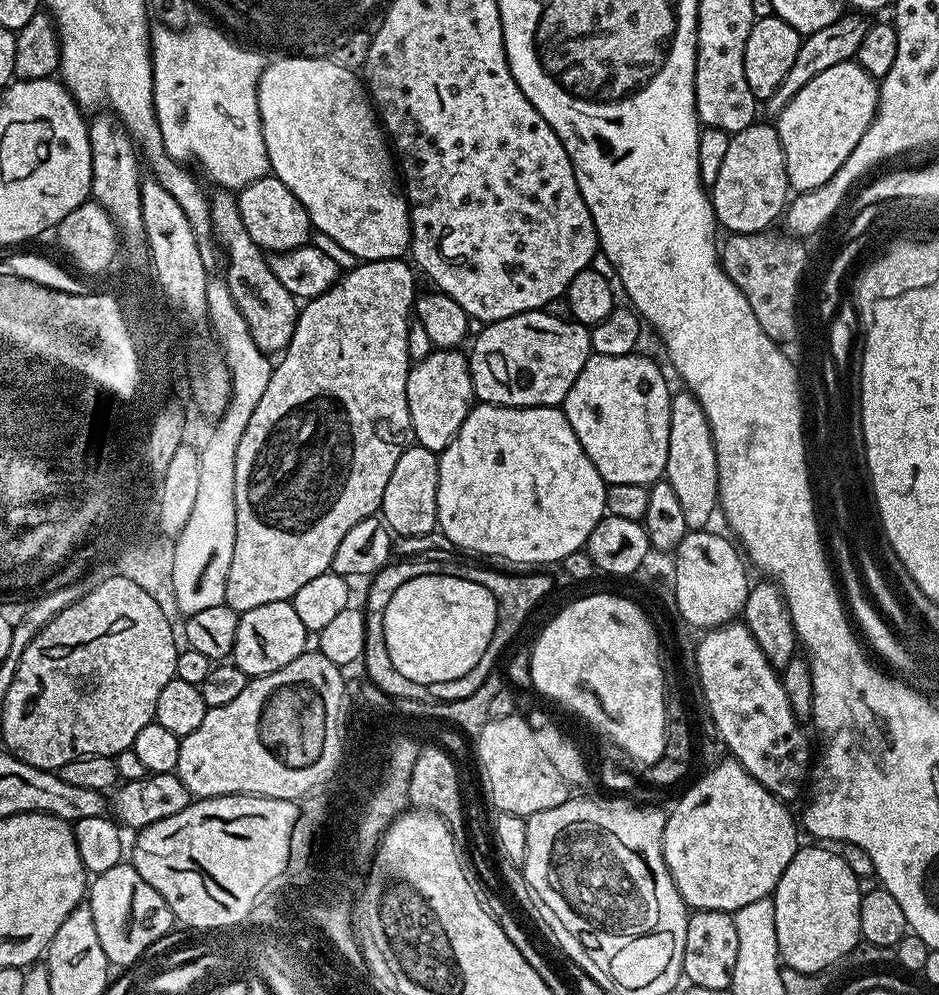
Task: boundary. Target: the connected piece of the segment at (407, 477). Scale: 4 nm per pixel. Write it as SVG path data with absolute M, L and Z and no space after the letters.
M409 446L402 454L402 458L398 458L394 474L390 474L390 482L386 482L386 494L382 494L380 503L382 519L397 537L417 536L437 531L439 469L437 453L419 446Z

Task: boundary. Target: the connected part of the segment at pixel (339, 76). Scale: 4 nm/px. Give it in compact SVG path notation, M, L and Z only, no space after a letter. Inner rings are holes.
M284 54L278 59L273 59L269 63L268 67L264 69L262 78L260 79L260 85L258 86L258 110L260 111L260 121L262 122L262 134L264 135L264 141L266 142L266 150L268 151L268 166L271 175L278 177L282 183L287 186L290 191L296 195L298 202L302 202L302 206L308 211L308 217L312 219L313 229L322 234L328 234L330 238L334 238L335 242L338 242L339 246L344 247L350 252L350 254L356 256L357 261L367 262L369 260L394 260L403 257L405 253L409 251L410 245L412 243L412 217L408 210L408 197L402 191L401 185L398 183L398 164L394 159L393 149L390 147L389 137L386 135L381 123L379 115L368 95L367 87L362 83L361 77L357 75L355 71L351 68L344 68L343 65L336 63L332 58L316 59L314 57L302 57Z

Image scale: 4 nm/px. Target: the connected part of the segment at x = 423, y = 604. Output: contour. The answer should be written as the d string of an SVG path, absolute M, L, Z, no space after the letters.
M432 576L432 580L412 580L412 584L404 584L404 588L396 592L396 600L388 604L386 649L389 650L394 670L421 686L450 682L462 678L462 674L470 674L470 670L478 666L482 654L486 654L486 648L494 637L498 610L494 594L478 582L464 584L464 580L440 580L440 576Z

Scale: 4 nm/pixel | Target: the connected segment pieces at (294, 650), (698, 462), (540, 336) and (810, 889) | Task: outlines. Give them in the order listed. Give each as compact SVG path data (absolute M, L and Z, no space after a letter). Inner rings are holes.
M266 602L266 606L254 606L254 610L243 613L237 622L237 637L234 638L231 663L237 664L246 675L265 676L274 670L282 670L294 658L301 656L306 646L308 629L302 626L298 610L291 602Z
M680 390L673 395L670 406L670 450L666 458L664 476L670 486L674 486L674 494L682 506L682 515L686 517L686 526L690 530L704 530L709 527L712 515L717 515L720 502L718 490L718 462L714 442L710 434L710 426L698 398L687 390Z
M546 310L514 314L510 318L485 323L482 334L471 341L468 365L472 371L472 390L477 401L501 404L503 408L550 408L563 405L570 386L582 374L588 357L593 355L592 334L585 325L554 318Z
M816 846L820 848L804 848L797 847L794 858L790 858L790 866L786 866L786 871L782 874L782 878L778 882L776 891L772 893L770 899L774 906L774 926L778 930L778 950L780 951L780 959L787 967L798 970L799 972L811 972L813 974L823 973L823 968L828 968L831 964L839 962L843 956L848 956L856 948L856 943L861 943L862 937L860 934L860 897L862 895L861 881L857 879L854 871L850 870L846 862L843 860L841 853L834 850L831 852L831 847Z

